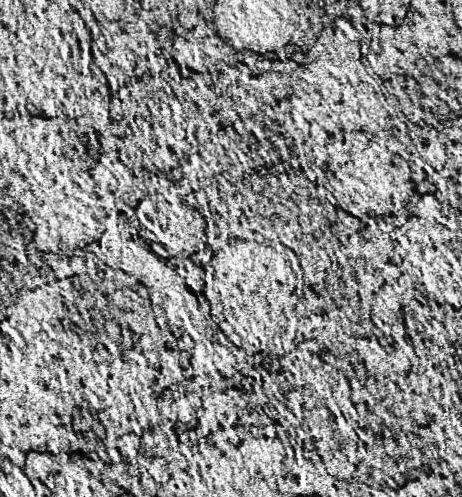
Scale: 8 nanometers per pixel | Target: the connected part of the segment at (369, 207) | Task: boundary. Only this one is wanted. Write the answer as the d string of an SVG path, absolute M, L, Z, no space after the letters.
M339 130L327 144L329 162L325 178L339 208L347 214L363 218L375 214L401 212L415 186L423 180L423 168L411 152L411 144L393 134L367 134L361 130Z

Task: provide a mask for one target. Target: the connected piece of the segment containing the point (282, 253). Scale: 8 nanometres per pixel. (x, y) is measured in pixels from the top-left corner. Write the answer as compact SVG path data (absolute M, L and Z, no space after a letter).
M229 240L205 264L205 298L211 304L211 320L221 338L229 344L257 354L283 334L287 316L303 298L303 280L291 264L291 250L283 244L257 240Z

